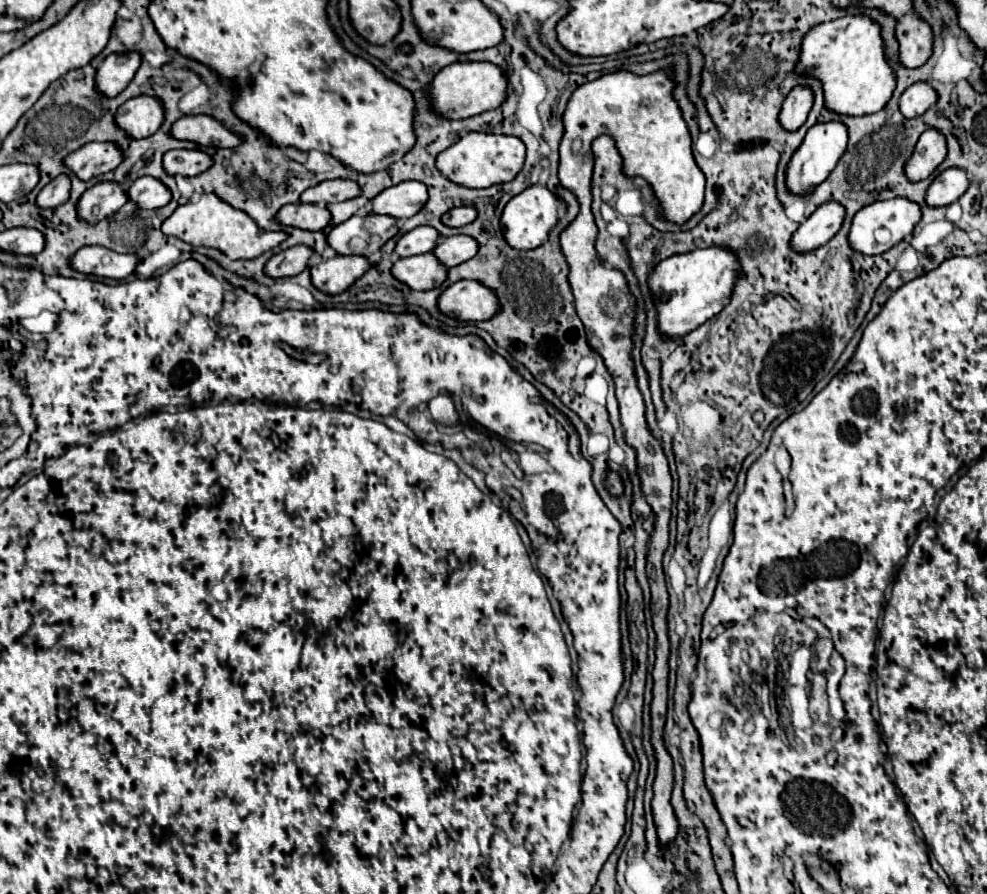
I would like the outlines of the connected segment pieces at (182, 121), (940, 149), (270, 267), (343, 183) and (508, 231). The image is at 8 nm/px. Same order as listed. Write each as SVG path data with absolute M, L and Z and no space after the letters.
M184 115L172 125L172 135L176 139L188 139L198 145L216 145L216 147L238 147L242 135L230 131L212 115Z
M938 129L924 131L918 139L912 159L906 165L906 177L910 181L926 179L946 159L946 153L946 137Z
M294 245L290 249L284 249L276 255L272 255L272 259L268 261L268 265L264 267L264 271L270 275L270 277L292 277L292 275L298 275L302 273L308 263L312 261L314 257L314 249L312 247L306 247L306 245Z
M334 179L334 181L322 181L314 187L308 187L300 201L302 203L336 203L336 201L348 201L358 197L360 185L350 179Z
M532 185L524 189L520 195L512 197L510 203L504 207L502 213L502 229L506 241L514 249L536 249L548 241L550 231L558 223L558 211L566 209L566 203L548 187L544 185Z

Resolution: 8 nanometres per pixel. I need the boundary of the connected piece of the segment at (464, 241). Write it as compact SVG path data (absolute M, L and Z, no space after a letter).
M454 235L440 239L434 249L438 261L446 267L460 265L478 253L478 241L470 235Z

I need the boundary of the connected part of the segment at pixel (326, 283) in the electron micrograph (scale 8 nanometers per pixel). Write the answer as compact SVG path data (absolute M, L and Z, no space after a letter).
M336 255L326 261L314 263L312 269L312 283L324 293L342 293L346 291L356 279L360 279L374 263L362 255Z

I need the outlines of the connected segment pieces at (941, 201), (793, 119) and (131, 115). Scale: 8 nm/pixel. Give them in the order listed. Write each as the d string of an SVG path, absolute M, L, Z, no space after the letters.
M950 167L942 171L928 189L928 205L932 207L946 207L960 199L970 185L968 173L960 167Z
M796 85L788 93L780 111L780 123L784 125L784 129L788 131L798 129L806 121L812 105L814 105L814 91L808 85Z
M138 95L128 99L116 113L116 123L130 137L148 137L160 129L164 121L164 103L154 95Z

